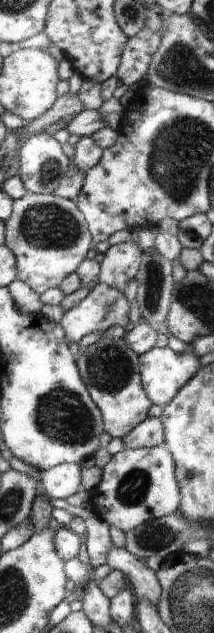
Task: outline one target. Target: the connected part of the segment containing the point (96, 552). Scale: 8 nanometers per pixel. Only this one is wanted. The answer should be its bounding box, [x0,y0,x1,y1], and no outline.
[55,499,112,568]

